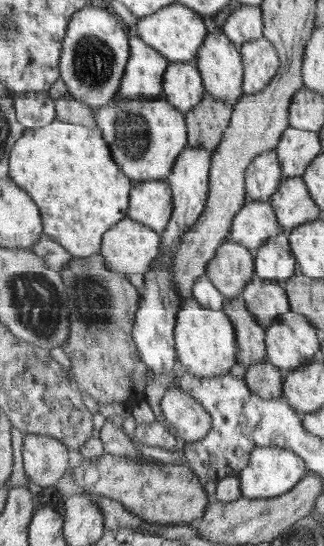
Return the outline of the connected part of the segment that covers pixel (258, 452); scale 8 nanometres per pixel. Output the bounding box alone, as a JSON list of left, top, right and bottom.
[240,446,308,499]

